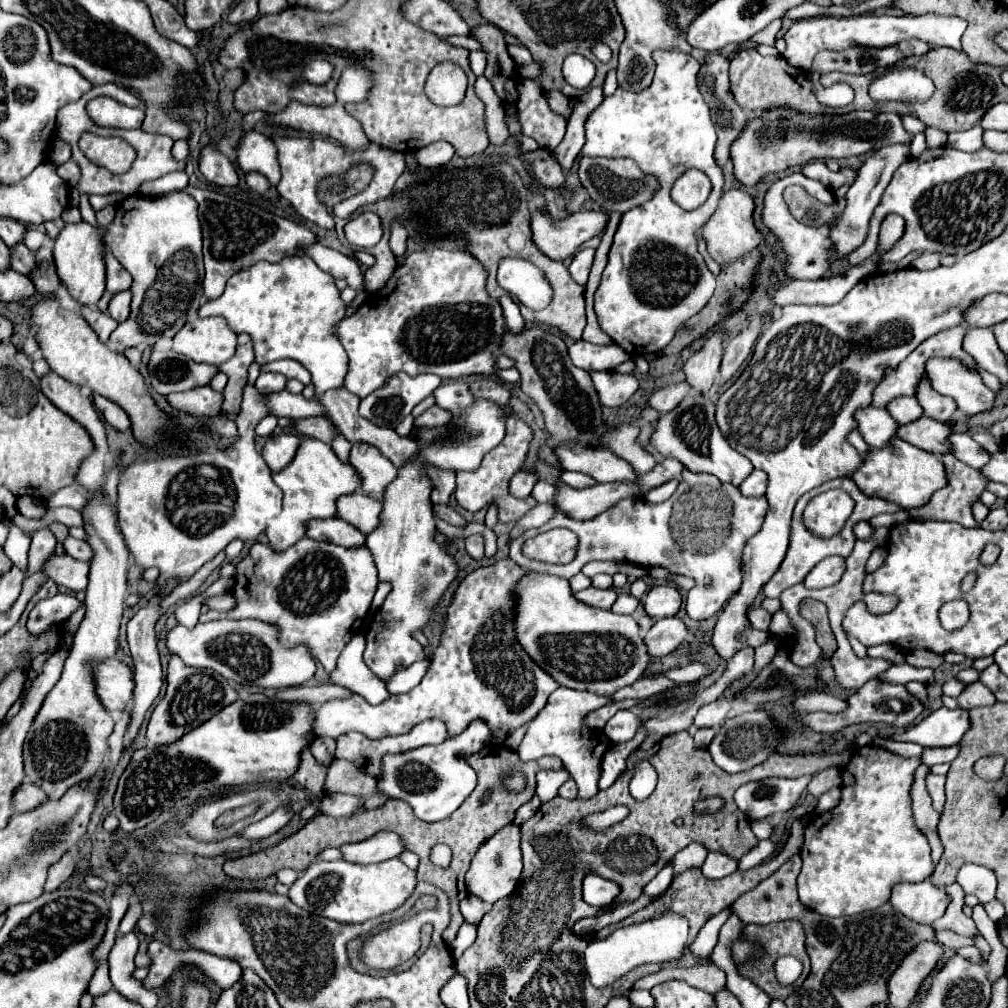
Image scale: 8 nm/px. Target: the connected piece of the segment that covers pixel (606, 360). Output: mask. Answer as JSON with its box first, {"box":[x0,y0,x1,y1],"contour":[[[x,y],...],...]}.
{"box":[569,340,631,370],"contour":[[[577,340],[573,346],[569,346],[569,356],[577,368],[583,370],[613,370],[631,356],[619,348],[617,344],[591,344],[585,340]]]}

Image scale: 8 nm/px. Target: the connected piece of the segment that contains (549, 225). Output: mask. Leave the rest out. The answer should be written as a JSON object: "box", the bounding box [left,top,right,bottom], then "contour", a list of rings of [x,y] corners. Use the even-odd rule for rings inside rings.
{"box":[531,210,607,262],"contour":[[[531,210],[531,240],[533,244],[551,260],[557,262],[569,262],[579,246],[587,240],[591,240],[595,234],[599,234],[607,226],[607,214],[605,212],[593,212],[593,210],[581,210],[577,214],[571,214],[567,218],[553,218],[547,212]]]}

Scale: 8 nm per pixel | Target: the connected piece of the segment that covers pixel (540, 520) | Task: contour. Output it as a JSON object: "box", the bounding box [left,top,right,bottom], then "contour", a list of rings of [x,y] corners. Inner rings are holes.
{"box":[511,502,557,538],"contour":[[[553,502],[537,504],[537,506],[531,508],[531,510],[521,518],[521,520],[517,520],[517,524],[515,524],[513,530],[511,530],[511,538],[521,536],[521,534],[523,534],[525,530],[529,530],[529,528],[537,528],[537,526],[547,524],[547,522],[553,518],[555,512],[557,512],[557,508],[555,508]]]}

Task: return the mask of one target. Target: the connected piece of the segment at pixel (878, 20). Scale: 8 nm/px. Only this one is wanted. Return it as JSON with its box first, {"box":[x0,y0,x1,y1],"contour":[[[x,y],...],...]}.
{"box":[783,16,967,70],"contour":[[[815,16],[815,18],[803,18],[793,22],[793,26],[785,32],[787,50],[783,52],[783,58],[801,68],[809,70],[813,56],[819,50],[845,50],[853,48],[853,44],[863,48],[889,48],[893,44],[899,44],[907,38],[923,38],[931,40],[935,36],[935,46],[949,46],[949,48],[961,48],[961,36],[965,32],[967,24],[961,18],[955,16],[853,16],[853,18],[833,18],[833,16]]]}

